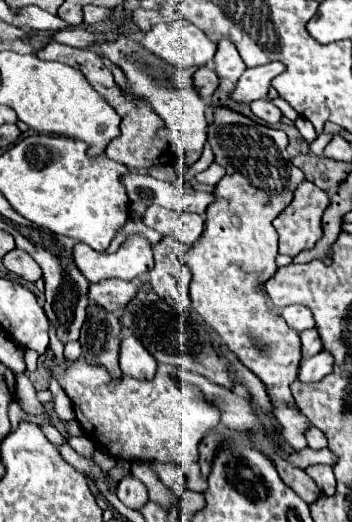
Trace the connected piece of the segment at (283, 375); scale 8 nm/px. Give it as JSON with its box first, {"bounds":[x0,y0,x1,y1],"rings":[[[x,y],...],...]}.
{"bounds":[182,106,308,450],"rings":[[[214,106],[214,120],[208,124],[208,142],[214,152],[214,162],[218,162],[226,170],[226,176],[216,184],[216,200],[206,210],[206,234],[202,234],[198,246],[186,250],[182,256],[192,274],[192,308],[224,338],[226,346],[238,356],[238,360],[266,384],[270,398],[274,398],[276,418],[284,428],[282,438],[294,450],[302,450],[306,448],[304,430],[308,426],[308,420],[292,410],[296,404],[290,394],[290,384],[296,380],[298,362],[302,360],[298,332],[290,330],[286,322],[270,308],[268,300],[258,290],[258,284],[266,282],[278,268],[274,262],[278,254],[278,234],[272,226],[272,220],[292,202],[296,188],[304,182],[304,174],[290,162],[290,156],[286,152],[288,138],[282,130],[260,124],[236,110],[230,110],[228,106]]]}

